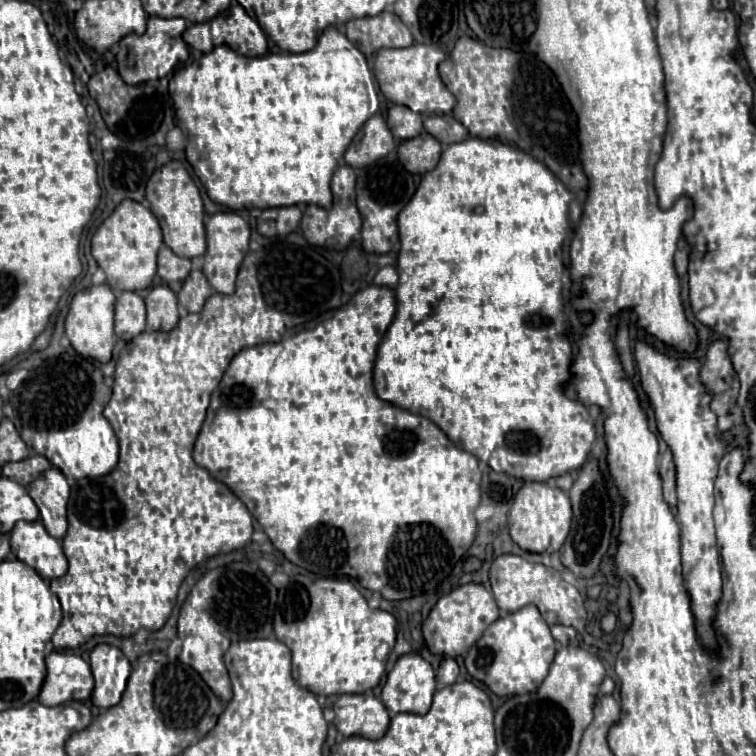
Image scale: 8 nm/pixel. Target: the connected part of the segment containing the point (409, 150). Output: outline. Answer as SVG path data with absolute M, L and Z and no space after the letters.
M422 132L420 136L412 140L404 140L398 146L398 158L402 166L412 174L426 174L430 172L442 154L442 146L434 136L428 136L428 132Z

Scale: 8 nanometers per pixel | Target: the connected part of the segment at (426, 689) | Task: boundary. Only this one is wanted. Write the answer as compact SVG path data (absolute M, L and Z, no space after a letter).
M404 654L382 688L382 702L392 712L426 714L436 690L434 668L420 654Z

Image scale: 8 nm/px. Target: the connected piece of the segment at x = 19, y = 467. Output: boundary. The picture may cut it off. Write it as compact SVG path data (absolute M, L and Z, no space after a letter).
M30 456L20 462L10 462L2 468L2 474L10 480L16 480L22 486L28 486L36 476L40 476L44 470L48 470L52 464L44 456Z

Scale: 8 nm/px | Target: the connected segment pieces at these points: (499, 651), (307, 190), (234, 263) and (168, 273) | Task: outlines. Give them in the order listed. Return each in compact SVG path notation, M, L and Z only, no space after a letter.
M524 606L492 622L482 638L468 650L466 670L472 678L484 682L496 696L516 696L536 692L556 656L556 642L546 620L536 606Z
M328 26L322 36L318 38L318 44L302 54L264 54L258 58L240 56L234 50L230 50L226 44L216 46L210 54L204 54L198 62L186 65L174 72L169 81L169 93L173 100L175 116L182 126L178 126L183 132L186 144L186 160L192 164L196 176L204 184L210 200L228 206L230 210L239 212L252 208L274 208L274 206L294 206L294 204L316 204L320 208L332 206L332 190L330 180L340 164L348 144L360 130L360 126L379 110L379 98L377 84L371 73L365 56L350 44L350 40L338 32L334 26Z
M218 212L210 216L206 222L206 238L208 238L208 250L204 254L204 274L216 292L232 294L238 268L248 252L250 226L236 212Z
M162 246L158 252L158 276L174 290L178 292L190 274L190 260L176 256L170 248Z

